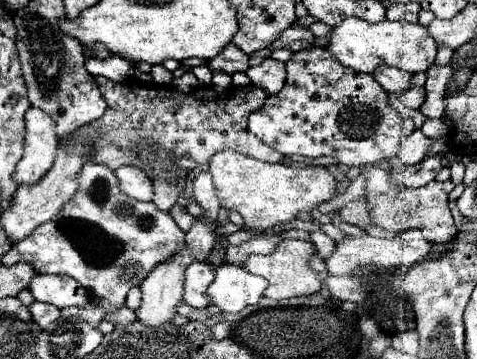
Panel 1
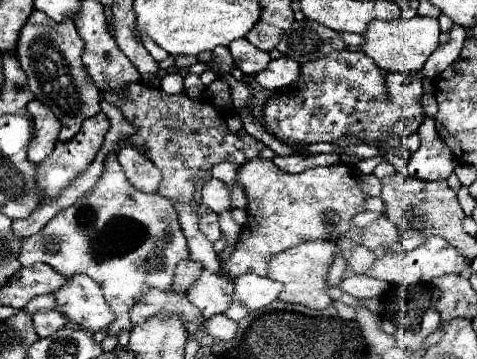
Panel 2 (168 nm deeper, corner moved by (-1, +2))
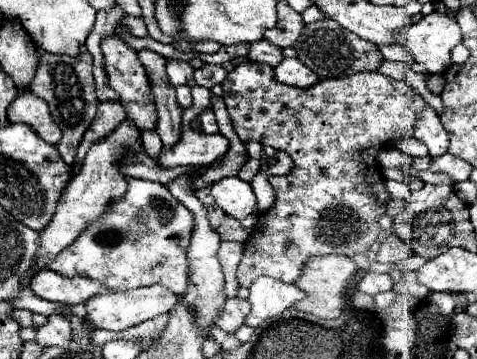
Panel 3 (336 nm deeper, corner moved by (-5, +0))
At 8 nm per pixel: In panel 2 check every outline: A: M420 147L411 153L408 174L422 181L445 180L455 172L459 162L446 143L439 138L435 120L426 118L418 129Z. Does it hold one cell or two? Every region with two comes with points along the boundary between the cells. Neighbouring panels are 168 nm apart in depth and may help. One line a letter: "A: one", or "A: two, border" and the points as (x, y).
A: one

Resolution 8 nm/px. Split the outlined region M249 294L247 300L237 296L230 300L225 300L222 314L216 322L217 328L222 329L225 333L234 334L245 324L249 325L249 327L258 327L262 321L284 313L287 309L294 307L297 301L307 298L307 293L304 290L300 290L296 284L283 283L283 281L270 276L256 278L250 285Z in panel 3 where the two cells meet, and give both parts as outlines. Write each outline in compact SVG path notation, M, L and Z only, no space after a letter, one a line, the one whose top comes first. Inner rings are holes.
M270 276L256 278L250 285L249 294L247 300L251 313L245 319L249 327L258 327L262 321L284 313L294 307L297 301L307 298L307 293L296 284L283 283Z
M234 297L225 300L223 311L216 322L216 327L225 331L225 333L234 334L245 325L246 316L251 313L251 305L248 300Z

